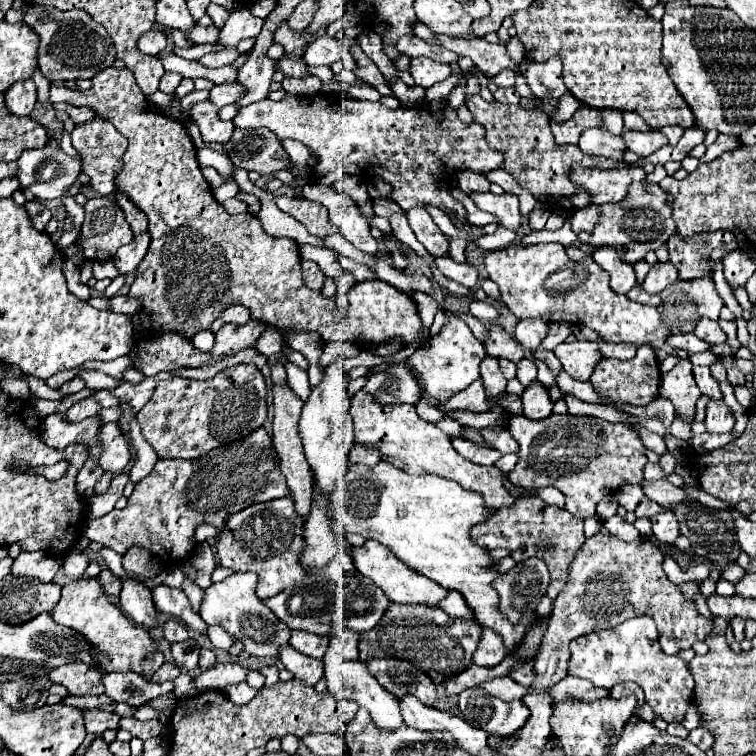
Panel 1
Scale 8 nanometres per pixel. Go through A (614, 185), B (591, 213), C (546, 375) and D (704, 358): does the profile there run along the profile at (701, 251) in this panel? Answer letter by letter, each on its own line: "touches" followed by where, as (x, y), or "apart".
A: apart
B: touches (669, 237)
C: apart
D: apart

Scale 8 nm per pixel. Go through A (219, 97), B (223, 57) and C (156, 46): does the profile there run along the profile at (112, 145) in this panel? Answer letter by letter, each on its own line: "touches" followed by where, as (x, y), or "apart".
A: apart
B: apart
C: apart

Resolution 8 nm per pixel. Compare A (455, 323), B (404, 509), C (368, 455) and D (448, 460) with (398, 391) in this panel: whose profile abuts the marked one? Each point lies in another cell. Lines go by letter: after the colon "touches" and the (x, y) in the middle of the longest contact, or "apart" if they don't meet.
A: touches (414, 375)
B: apart
C: apart
D: touches (383, 403)

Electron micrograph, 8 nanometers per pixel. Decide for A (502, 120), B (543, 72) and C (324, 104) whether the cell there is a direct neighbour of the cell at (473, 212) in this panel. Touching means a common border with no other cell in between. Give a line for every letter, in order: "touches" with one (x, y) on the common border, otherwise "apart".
A: apart
B: apart
C: touches (458, 201)

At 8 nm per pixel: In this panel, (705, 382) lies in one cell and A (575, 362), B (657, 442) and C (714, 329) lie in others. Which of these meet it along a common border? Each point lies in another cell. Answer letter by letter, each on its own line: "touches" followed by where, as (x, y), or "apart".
A: apart
B: apart
C: apart

